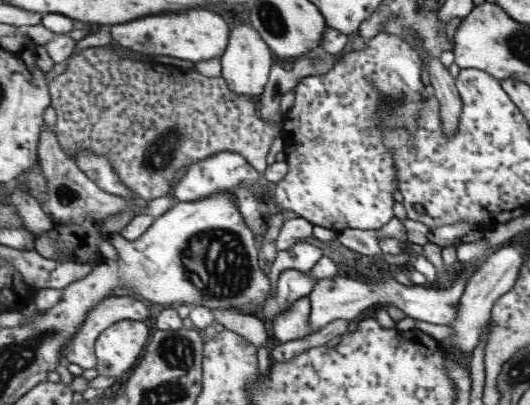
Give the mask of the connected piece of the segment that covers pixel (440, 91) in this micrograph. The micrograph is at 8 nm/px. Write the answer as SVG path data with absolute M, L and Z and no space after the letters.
M427 58L434 88L434 97L440 103L441 121L444 122L445 133L449 137L455 137L459 133L459 123L461 123L461 113L463 113L463 101L456 87L456 79L451 77L449 69L439 58Z

